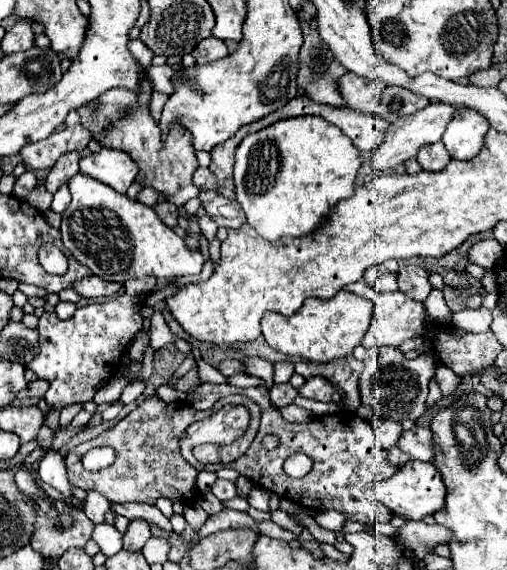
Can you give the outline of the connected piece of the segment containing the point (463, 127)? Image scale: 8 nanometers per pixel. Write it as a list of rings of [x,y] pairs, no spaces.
[[[461,107],[455,111],[455,117],[447,125],[443,133],[443,143],[453,159],[471,161],[479,155],[485,135],[489,131],[487,119],[469,107]]]

